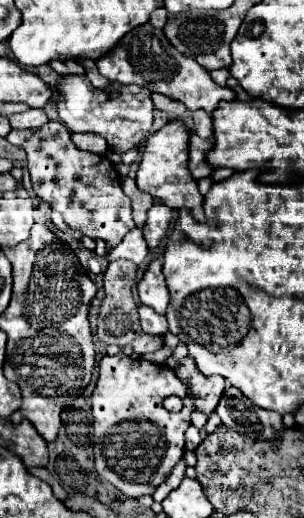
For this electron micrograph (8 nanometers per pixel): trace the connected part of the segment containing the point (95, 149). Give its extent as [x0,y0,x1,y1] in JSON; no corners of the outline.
[71,133,107,155]

